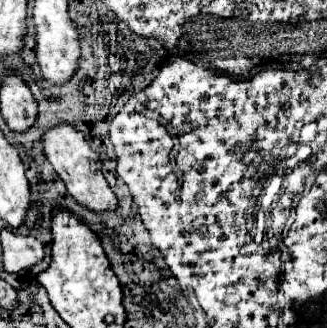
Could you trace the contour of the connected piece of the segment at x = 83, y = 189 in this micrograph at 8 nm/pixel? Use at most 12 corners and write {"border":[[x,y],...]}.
{"border":[[69,122],[43,130],[41,146],[67,192],[113,210],[99,154]]}

